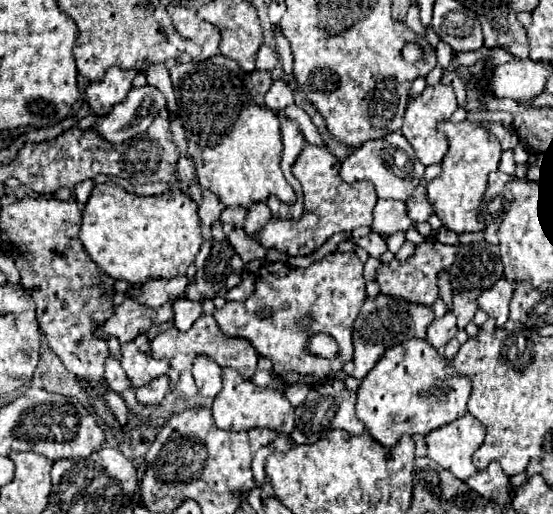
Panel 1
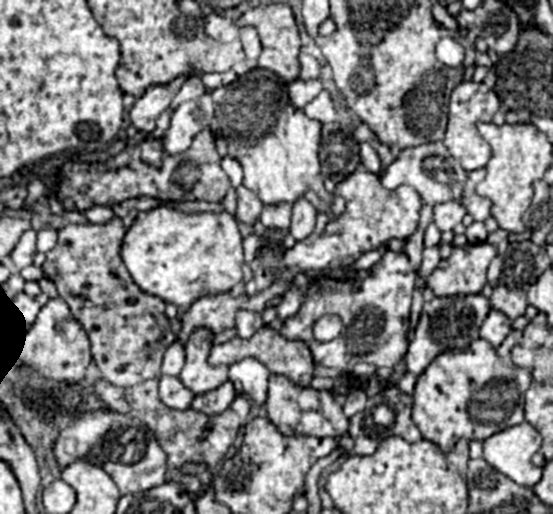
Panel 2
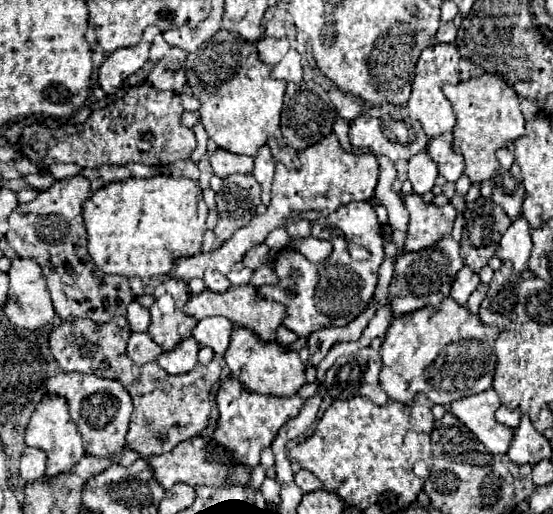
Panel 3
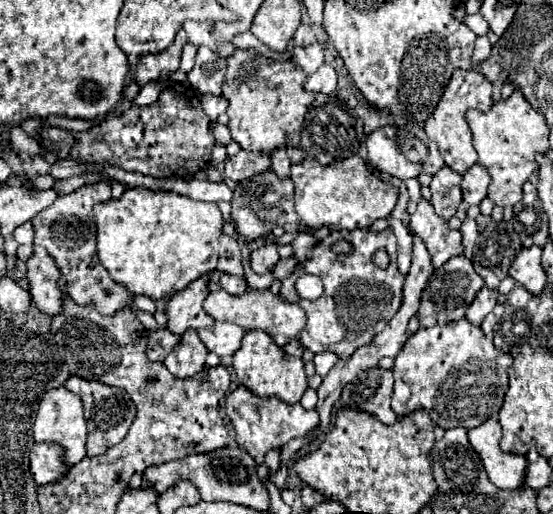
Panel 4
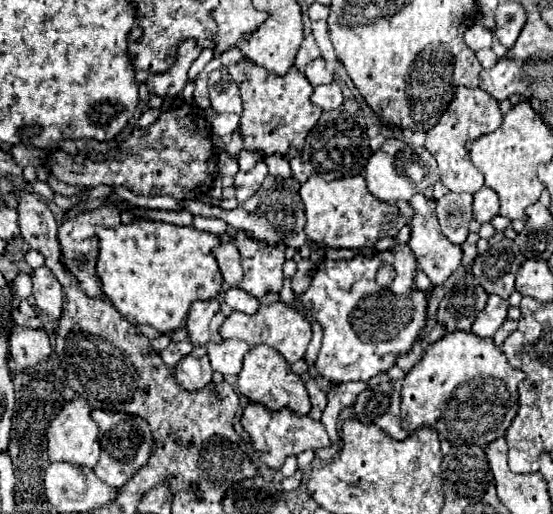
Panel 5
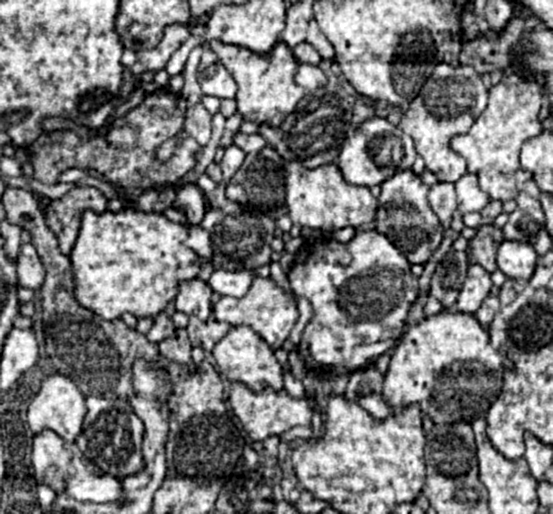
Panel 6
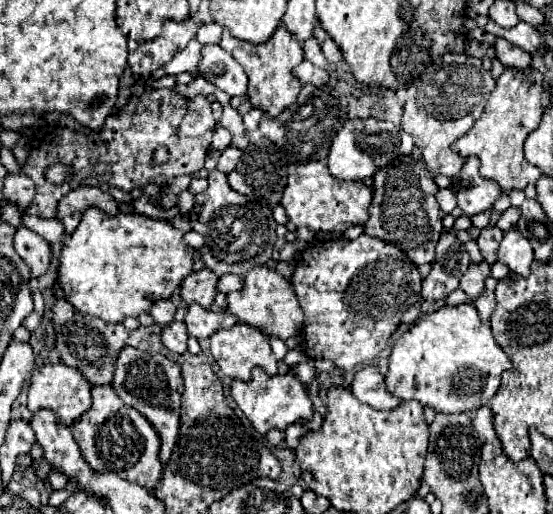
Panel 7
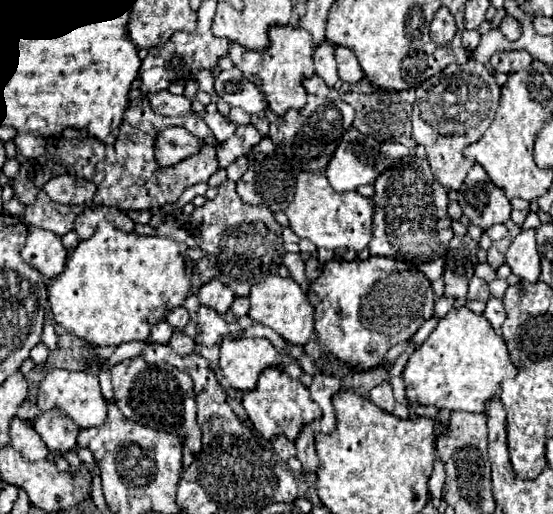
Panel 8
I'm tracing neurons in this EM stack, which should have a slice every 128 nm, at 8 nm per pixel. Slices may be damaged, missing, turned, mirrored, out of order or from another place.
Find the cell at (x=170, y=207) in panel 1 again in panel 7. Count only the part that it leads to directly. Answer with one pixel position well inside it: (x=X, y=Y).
(x=114, y=267)

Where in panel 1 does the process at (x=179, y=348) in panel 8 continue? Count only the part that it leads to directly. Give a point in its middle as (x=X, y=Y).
(x=153, y=394)

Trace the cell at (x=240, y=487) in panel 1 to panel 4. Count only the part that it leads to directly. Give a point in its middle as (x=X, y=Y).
(x=260, y=423)

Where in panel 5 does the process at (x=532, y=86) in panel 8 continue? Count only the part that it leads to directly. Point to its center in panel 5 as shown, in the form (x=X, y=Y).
(x=509, y=157)

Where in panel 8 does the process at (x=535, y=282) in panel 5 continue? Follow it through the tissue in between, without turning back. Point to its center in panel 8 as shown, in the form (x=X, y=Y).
(x=523, y=259)

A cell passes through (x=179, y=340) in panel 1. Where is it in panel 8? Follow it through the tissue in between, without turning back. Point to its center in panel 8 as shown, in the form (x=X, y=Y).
(x=277, y=302)

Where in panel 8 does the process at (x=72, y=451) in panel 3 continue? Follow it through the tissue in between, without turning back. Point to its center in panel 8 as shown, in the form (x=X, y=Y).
(x=77, y=393)

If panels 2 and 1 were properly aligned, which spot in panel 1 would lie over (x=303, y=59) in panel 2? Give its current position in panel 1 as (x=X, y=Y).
(x=263, y=45)

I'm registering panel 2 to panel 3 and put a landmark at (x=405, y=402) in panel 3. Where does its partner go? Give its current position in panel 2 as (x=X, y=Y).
(x=438, y=438)

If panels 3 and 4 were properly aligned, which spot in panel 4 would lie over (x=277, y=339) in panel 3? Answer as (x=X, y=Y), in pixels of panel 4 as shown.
(x=288, y=355)

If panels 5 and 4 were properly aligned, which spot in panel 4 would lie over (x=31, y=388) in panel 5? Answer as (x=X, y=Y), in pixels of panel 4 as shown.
(x=23, y=361)

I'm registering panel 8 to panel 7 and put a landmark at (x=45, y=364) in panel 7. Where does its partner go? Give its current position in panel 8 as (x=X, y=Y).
(x=54, y=383)

